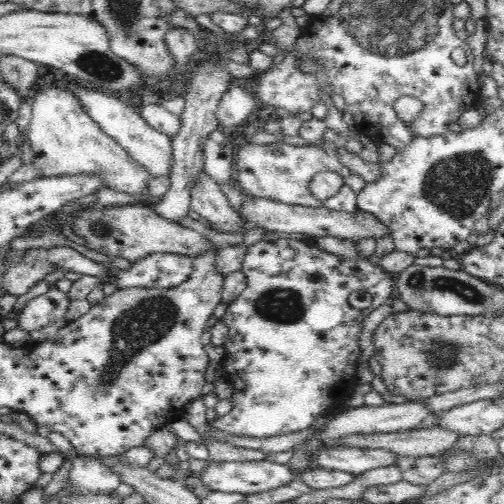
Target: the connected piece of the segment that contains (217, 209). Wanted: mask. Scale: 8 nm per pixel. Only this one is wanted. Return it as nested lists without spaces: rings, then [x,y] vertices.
[[[204,171],[196,180],[196,184],[192,184],[191,198],[191,208],[200,214],[200,218],[211,228],[224,233],[244,233],[246,230],[238,210],[230,206],[218,182]]]

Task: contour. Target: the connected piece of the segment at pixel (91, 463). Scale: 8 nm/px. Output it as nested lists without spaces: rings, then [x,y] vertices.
[[[76,456],[72,460],[69,483],[76,494],[108,494],[120,486],[120,477],[98,458]]]

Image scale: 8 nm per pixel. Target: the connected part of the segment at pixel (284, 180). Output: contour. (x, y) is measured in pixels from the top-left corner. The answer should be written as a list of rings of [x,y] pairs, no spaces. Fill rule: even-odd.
[[[277,140],[272,144],[247,143],[241,146],[236,156],[236,179],[240,185],[241,192],[247,192],[252,197],[262,197],[284,204],[298,204],[310,207],[326,207],[344,212],[356,212],[359,210],[357,204],[357,193],[352,191],[345,183],[332,197],[323,201],[314,197],[310,191],[310,180],[321,172],[332,171],[338,173],[343,179],[348,178],[350,170],[342,163],[336,149],[339,142],[324,140],[322,145],[309,143],[306,146],[287,144]]]

